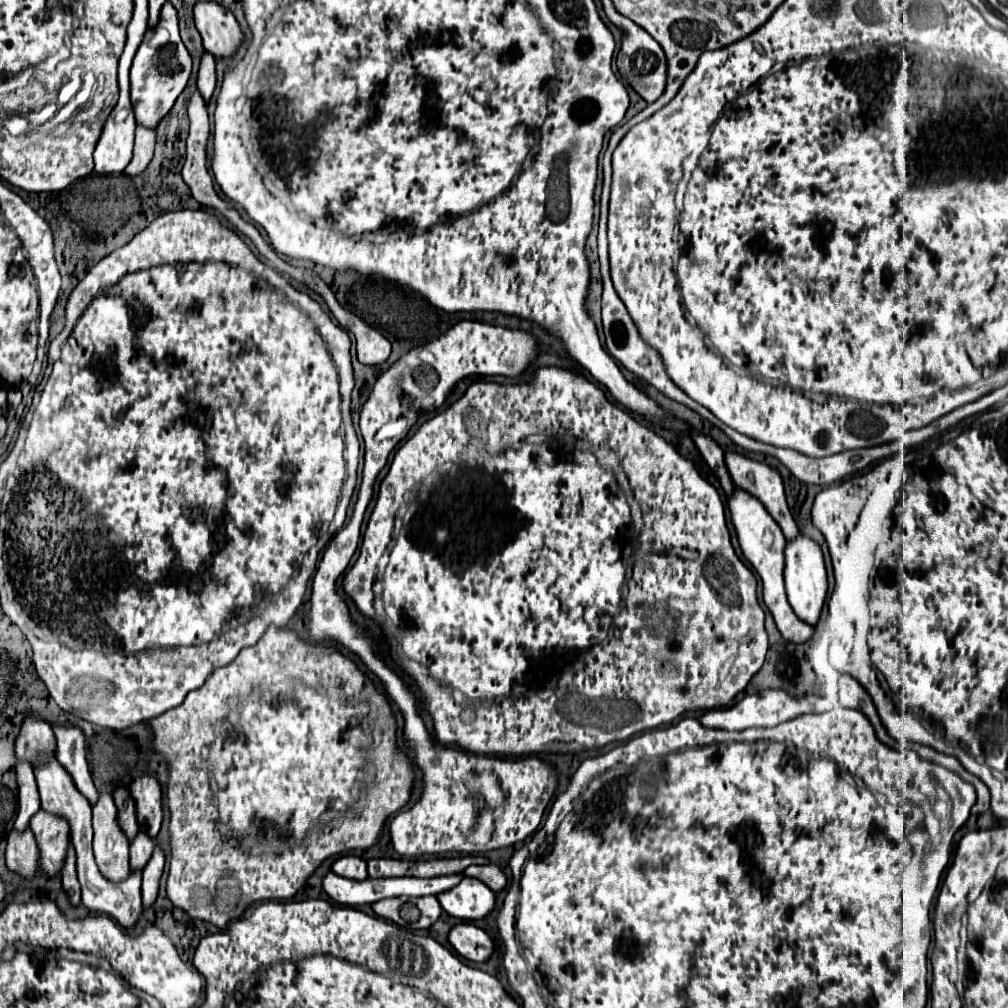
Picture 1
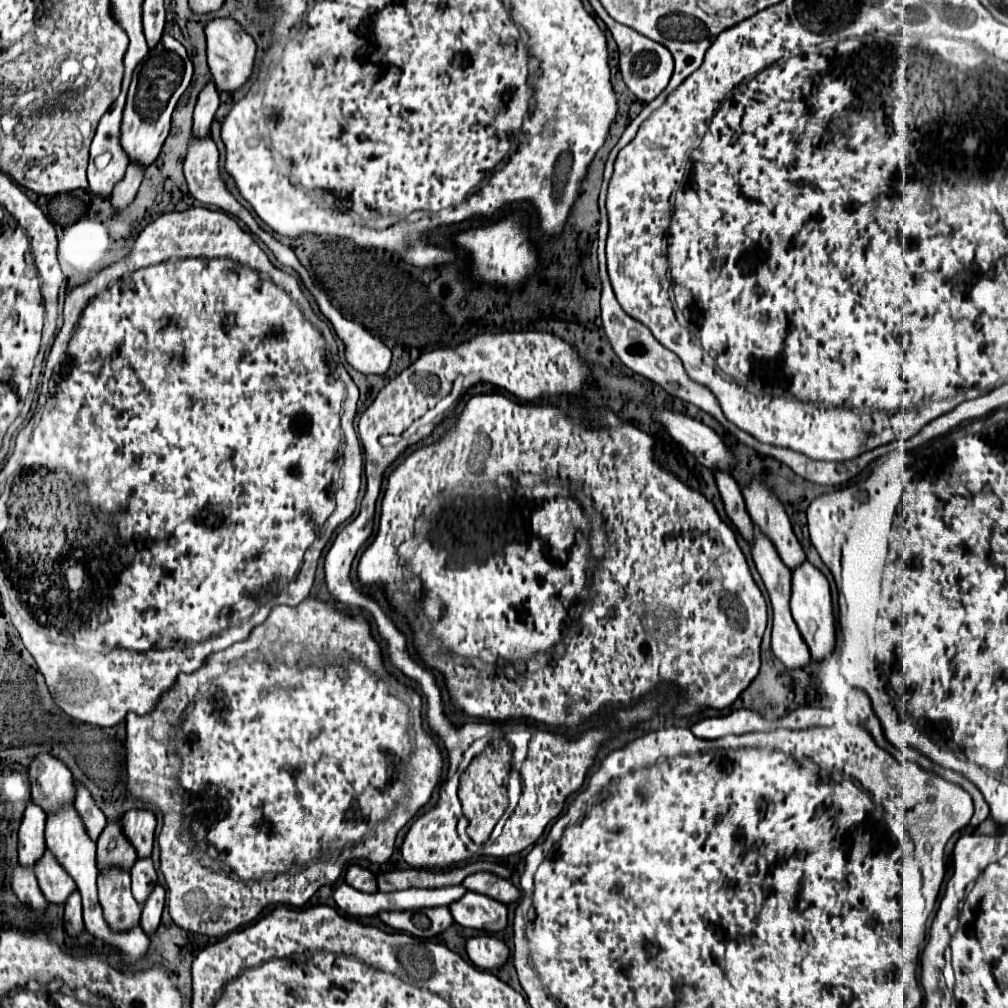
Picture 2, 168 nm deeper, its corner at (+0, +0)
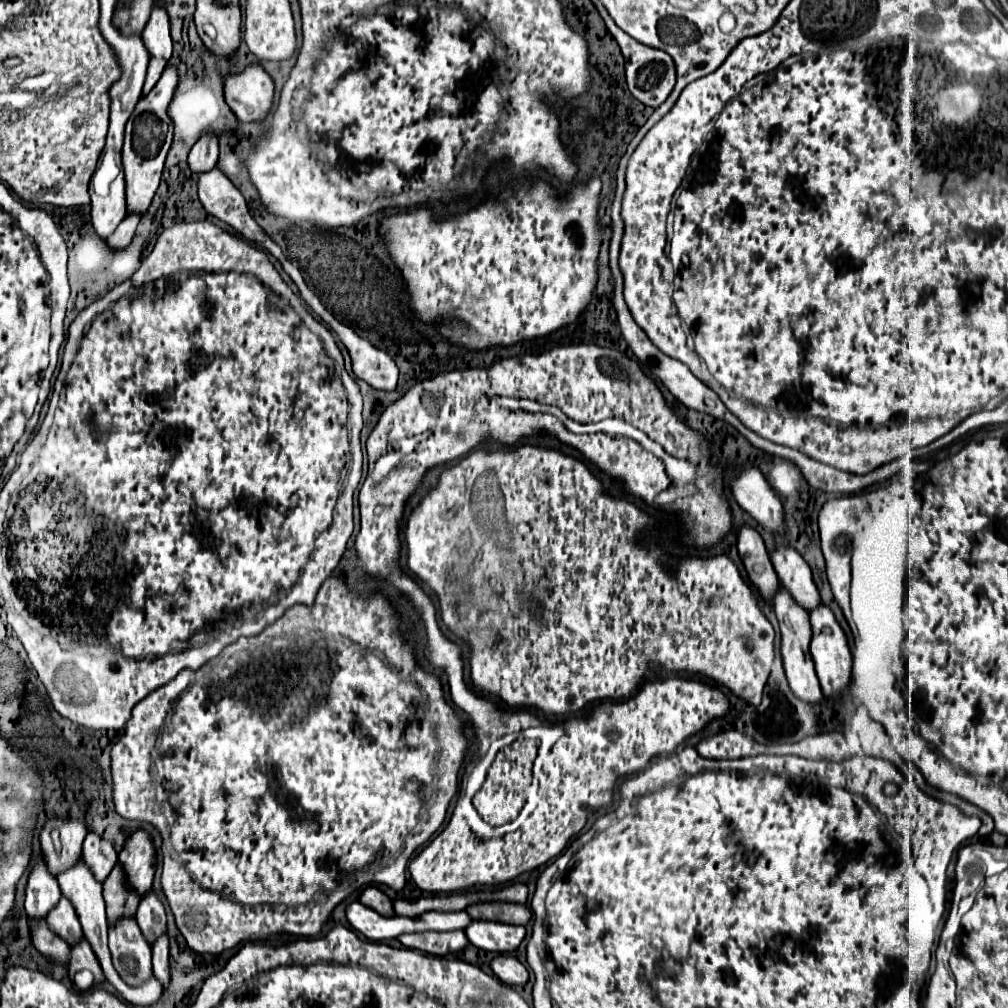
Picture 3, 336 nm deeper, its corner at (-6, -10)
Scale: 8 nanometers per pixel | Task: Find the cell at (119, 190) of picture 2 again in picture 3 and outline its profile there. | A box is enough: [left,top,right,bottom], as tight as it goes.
[106,215,140,251]

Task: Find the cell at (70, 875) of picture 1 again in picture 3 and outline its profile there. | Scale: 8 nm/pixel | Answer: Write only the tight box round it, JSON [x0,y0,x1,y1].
[68,939,104,985]

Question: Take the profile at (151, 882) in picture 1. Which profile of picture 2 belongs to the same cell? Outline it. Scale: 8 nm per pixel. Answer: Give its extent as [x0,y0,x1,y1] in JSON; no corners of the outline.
[140,883,164,935]

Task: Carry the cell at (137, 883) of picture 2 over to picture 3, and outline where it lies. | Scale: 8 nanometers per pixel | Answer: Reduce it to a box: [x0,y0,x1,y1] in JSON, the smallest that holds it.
[136,893,166,945]

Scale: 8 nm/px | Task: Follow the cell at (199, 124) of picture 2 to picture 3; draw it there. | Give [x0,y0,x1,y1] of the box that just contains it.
[188,133,218,173]

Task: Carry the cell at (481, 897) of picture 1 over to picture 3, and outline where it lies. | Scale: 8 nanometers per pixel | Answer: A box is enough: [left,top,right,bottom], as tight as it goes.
[466,921,526,953]

